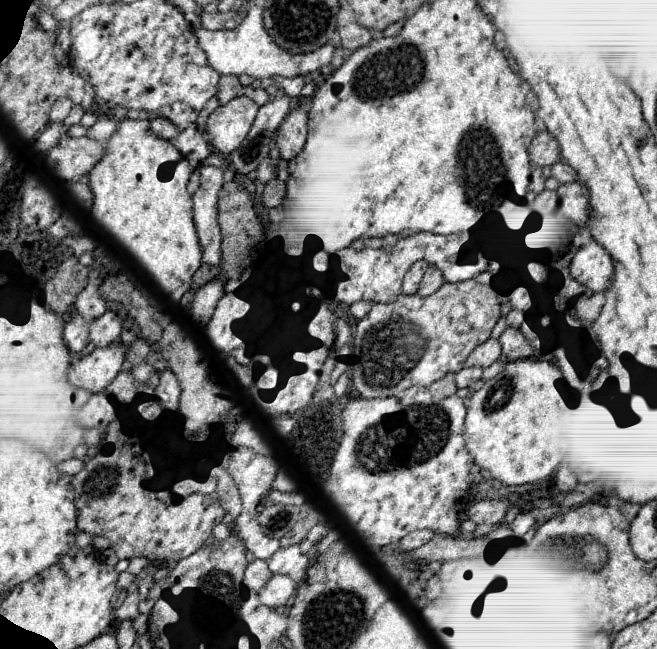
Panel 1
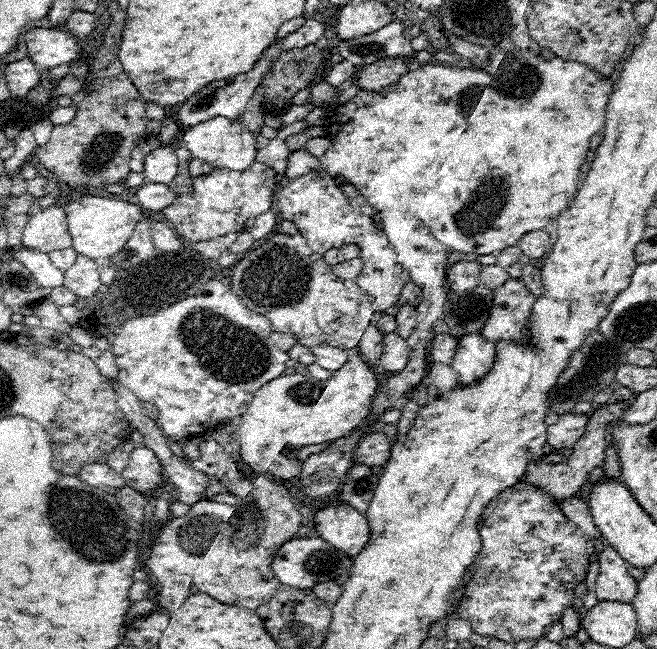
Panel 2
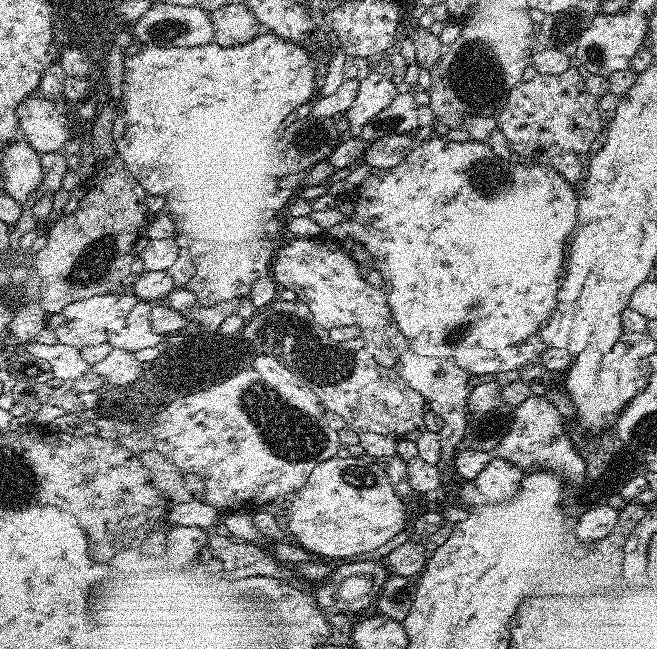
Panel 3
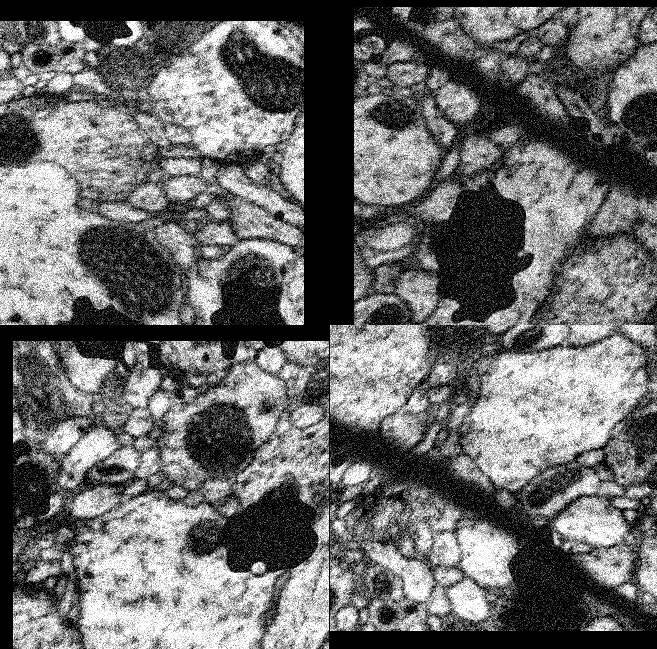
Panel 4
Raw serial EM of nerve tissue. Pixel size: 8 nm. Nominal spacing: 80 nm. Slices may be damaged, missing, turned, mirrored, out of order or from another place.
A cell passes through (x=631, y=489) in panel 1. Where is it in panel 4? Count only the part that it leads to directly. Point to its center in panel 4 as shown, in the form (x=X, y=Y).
(x=421, y=290)

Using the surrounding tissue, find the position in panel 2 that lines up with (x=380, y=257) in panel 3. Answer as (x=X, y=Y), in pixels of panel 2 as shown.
(x=369, y=182)

